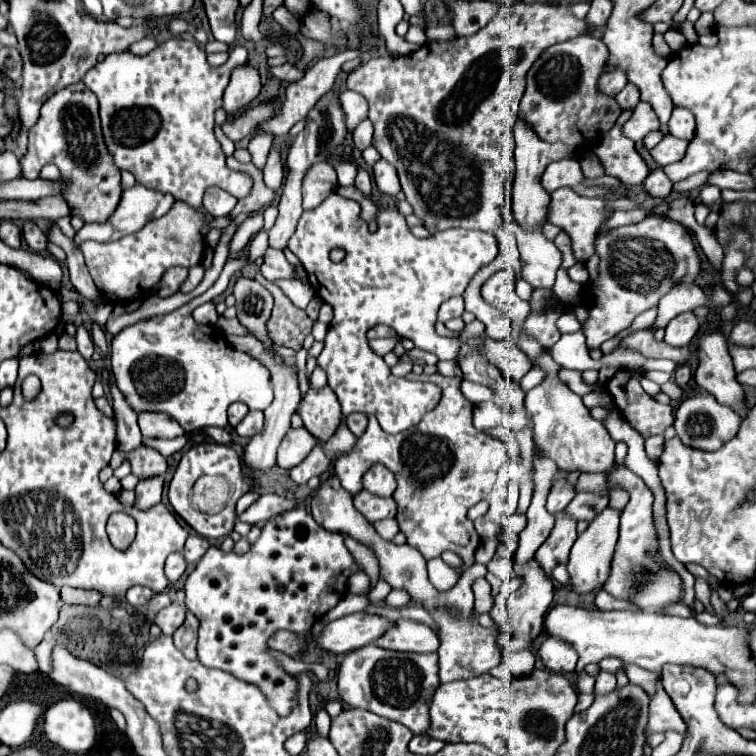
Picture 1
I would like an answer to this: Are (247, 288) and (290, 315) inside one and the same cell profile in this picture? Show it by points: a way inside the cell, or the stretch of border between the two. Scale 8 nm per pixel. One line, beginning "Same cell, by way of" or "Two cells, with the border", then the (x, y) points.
Two cells, with the border (255, 278), (259, 283), (267, 286), (267, 289), (272, 291), (274, 297), (274, 307), (269, 320), (266, 322), (268, 341)

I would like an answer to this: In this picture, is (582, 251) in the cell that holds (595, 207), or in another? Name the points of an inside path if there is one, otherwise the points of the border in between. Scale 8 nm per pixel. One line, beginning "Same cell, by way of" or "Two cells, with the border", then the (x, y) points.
Same cell, by way of (587, 231)

